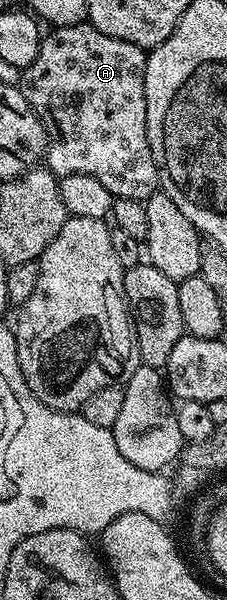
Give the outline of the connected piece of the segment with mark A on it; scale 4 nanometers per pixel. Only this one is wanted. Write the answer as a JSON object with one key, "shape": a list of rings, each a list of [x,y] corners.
{"shape":[[[83,21],[71,27],[53,28],[43,38],[40,45],[40,53],[36,53],[36,61],[28,65],[20,75],[20,90],[28,101],[28,105],[34,107],[44,126],[46,126],[46,153],[44,163],[55,176],[61,177],[72,173],[88,174],[100,181],[110,194],[117,198],[132,198],[145,201],[159,190],[158,166],[152,157],[152,149],[148,145],[148,109],[146,108],[146,57],[147,52],[143,48],[132,45],[128,41],[120,41],[116,37],[108,37],[108,33],[100,33],[100,29],[91,27],[89,22]]]}

